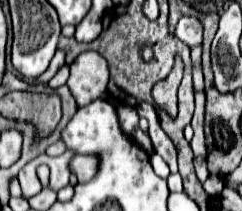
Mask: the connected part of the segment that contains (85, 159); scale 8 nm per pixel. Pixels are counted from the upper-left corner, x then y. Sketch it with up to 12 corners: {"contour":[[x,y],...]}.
{"contour":[[76,155],[70,163],[78,183],[96,175],[100,157]]}

